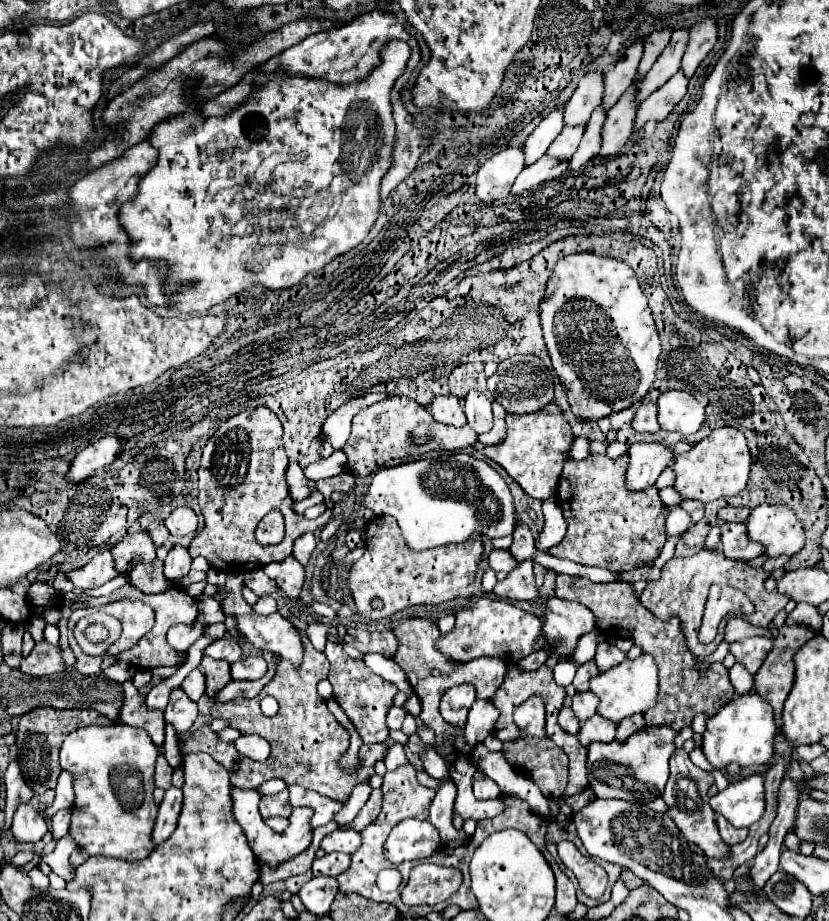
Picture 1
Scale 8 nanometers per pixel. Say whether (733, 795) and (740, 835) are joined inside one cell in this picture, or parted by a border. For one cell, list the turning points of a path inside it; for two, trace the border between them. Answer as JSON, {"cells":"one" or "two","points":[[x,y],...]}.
{"cells":"two","points":[[715,813],[724,816],[736,828],[749,829]]}

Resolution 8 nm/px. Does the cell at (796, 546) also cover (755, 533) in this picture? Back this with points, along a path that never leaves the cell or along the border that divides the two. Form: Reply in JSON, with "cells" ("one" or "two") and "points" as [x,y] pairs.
{"cells":"one","points":[[776,539]]}

